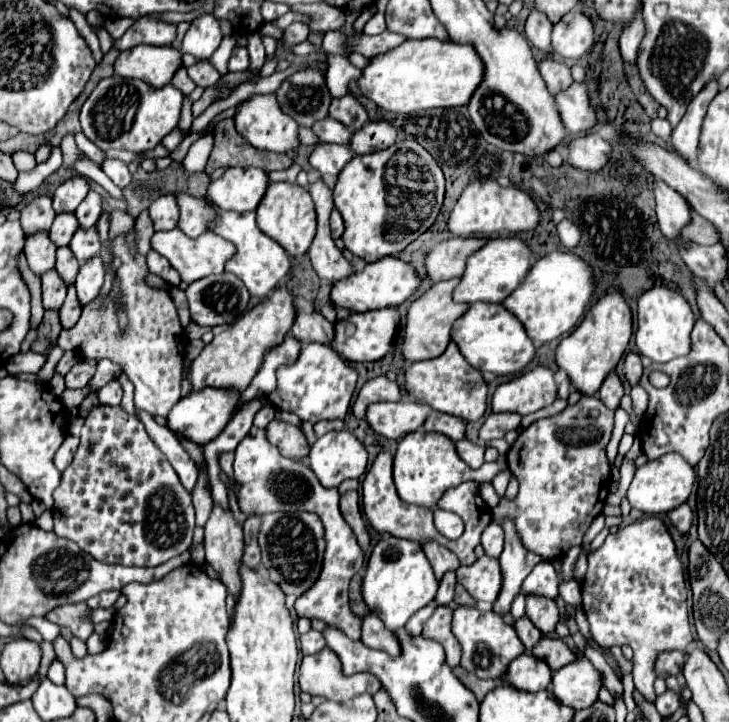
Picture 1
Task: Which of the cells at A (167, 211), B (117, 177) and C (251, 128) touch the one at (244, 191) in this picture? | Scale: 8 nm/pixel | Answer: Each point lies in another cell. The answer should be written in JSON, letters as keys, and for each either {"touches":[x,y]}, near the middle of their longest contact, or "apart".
{"A":"apart","B":"apart","C":"apart"}

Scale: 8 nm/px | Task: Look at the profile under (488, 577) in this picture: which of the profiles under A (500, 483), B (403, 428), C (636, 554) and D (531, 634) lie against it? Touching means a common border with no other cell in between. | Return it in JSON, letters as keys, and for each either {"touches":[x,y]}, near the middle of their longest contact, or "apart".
{"A":"apart","B":"apart","C":"apart","D":"apart"}

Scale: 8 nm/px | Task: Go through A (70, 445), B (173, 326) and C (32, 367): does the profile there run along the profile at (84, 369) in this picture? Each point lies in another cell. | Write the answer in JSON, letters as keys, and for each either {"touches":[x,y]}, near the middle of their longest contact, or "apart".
{"A":"apart","B":{"touches":[88,358]},"C":"apart"}

